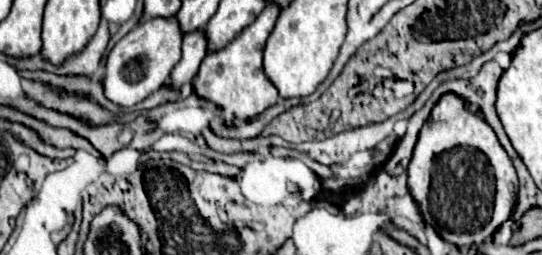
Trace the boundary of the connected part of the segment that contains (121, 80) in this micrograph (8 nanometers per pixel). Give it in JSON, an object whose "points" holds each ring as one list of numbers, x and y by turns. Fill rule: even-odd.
{"points":[[176,16,170,18,142,18,140,24,128,32,108,54,108,70,104,78,104,94,118,106,134,106,148,94,158,90,182,56,184,32]]}

